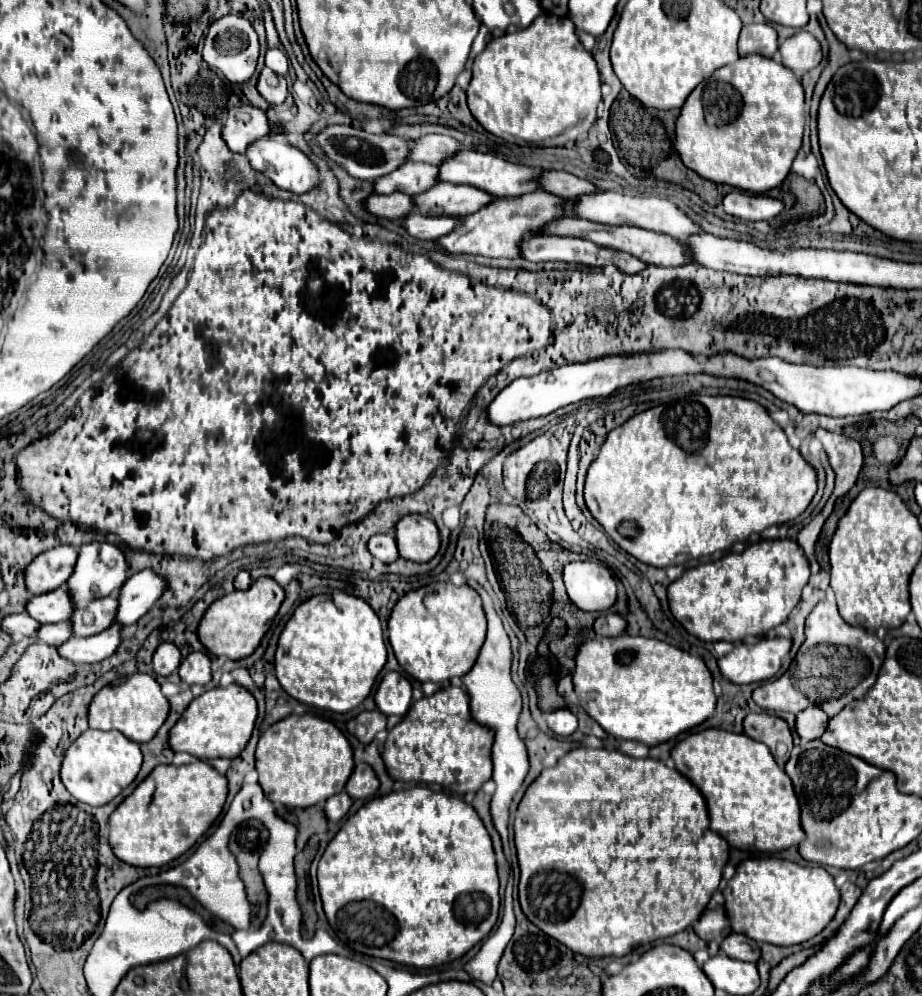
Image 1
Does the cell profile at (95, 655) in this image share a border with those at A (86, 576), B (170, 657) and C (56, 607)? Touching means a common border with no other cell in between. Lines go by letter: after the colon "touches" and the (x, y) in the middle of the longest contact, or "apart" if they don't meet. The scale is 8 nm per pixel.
A: apart
B: apart
C: apart

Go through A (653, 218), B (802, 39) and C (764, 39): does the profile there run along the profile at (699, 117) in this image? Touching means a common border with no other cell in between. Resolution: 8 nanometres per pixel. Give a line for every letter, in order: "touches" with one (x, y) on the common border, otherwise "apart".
A: apart
B: touches (783, 65)
C: touches (759, 54)

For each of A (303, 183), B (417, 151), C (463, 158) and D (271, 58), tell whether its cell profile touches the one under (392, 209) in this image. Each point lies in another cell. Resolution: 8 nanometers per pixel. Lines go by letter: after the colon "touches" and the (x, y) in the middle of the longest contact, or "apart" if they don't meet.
A: apart
B: apart
C: apart
D: apart

